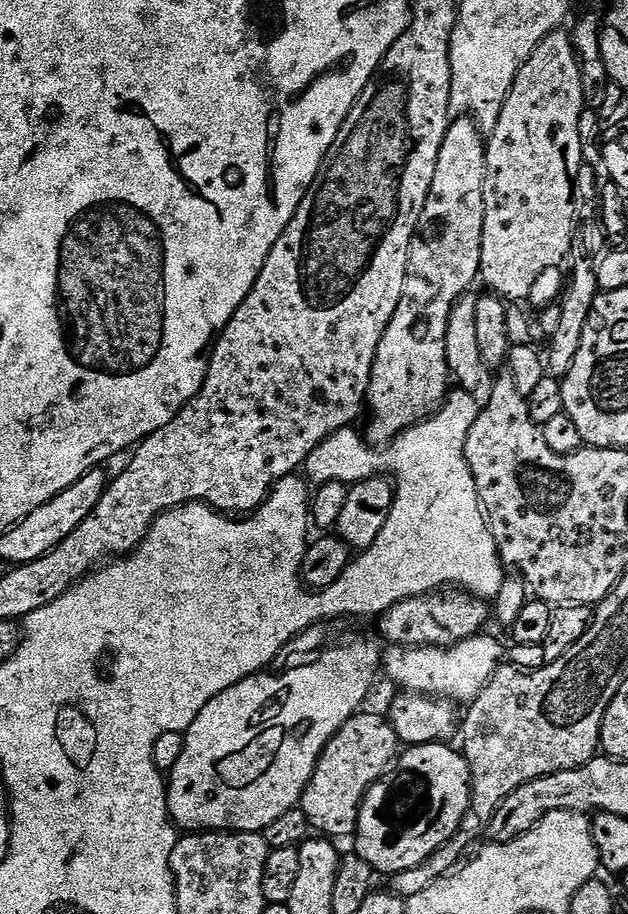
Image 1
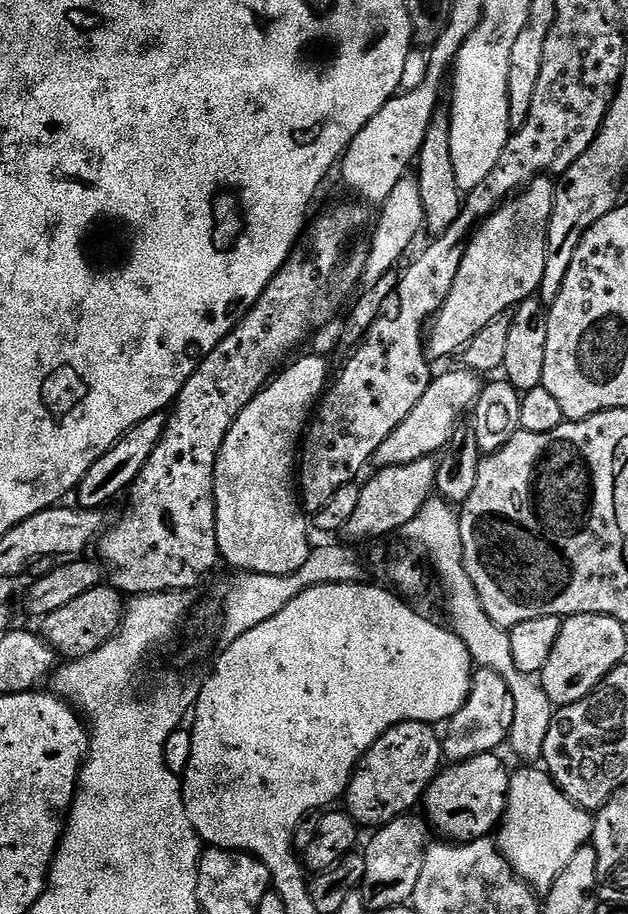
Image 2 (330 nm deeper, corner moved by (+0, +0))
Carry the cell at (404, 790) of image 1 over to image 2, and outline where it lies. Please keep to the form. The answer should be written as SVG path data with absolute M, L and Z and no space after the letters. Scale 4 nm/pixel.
M483 752L469 760L452 762L433 778L432 785L424 793L422 808L425 808L423 811L429 825L435 831L437 828L445 841L465 844L471 840L491 837L497 831L503 821L504 811L508 808L508 791L512 781L510 768L498 757Z

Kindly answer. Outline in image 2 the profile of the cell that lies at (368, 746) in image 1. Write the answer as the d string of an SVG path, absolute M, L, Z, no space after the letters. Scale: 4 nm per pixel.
M407 720L401 724L395 724L386 734L382 734L370 746L370 750L360 759L356 770L352 774L352 780L348 784L346 793L346 811L349 812L361 825L383 826L389 824L394 818L411 813L412 808L421 803L424 793L432 785L432 780L437 772L441 771L442 763L442 740L436 737L437 729L430 724Z

